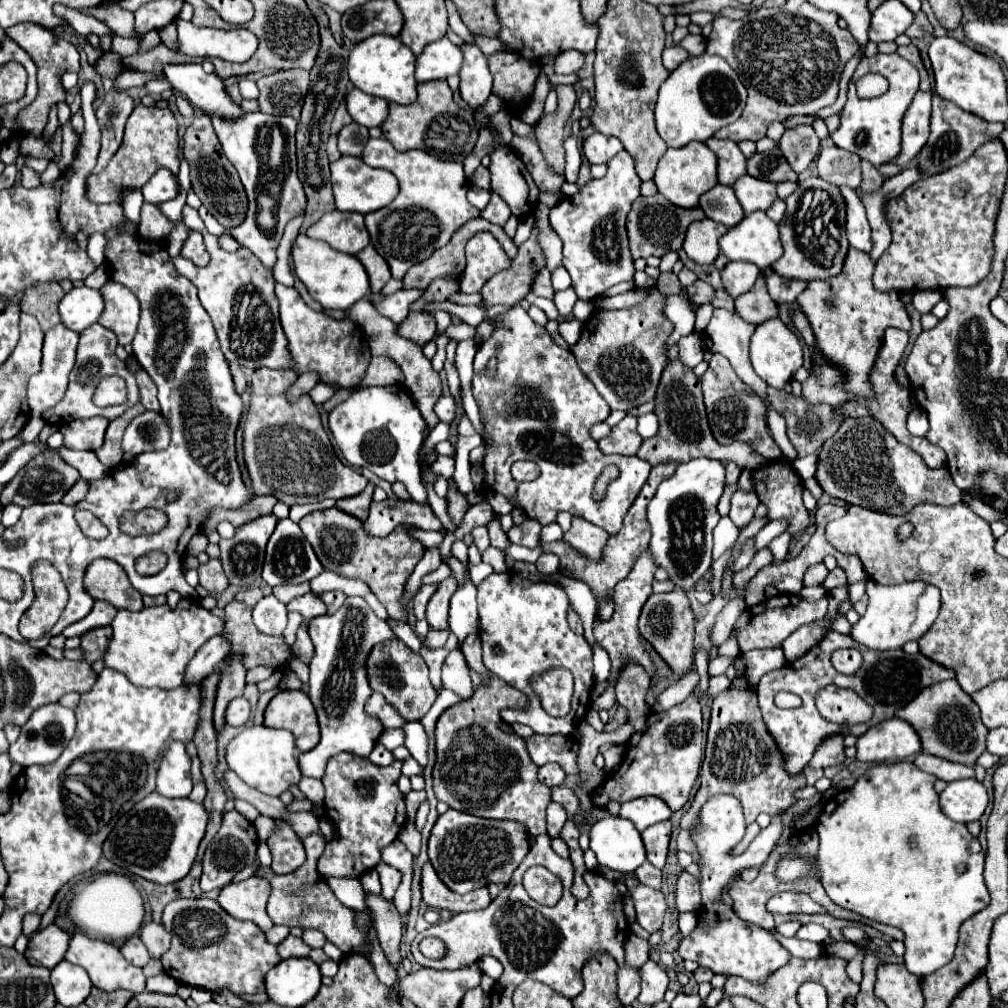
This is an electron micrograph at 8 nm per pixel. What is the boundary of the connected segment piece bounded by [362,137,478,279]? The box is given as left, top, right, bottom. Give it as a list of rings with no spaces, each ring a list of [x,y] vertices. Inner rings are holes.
[[[384,137],[370,139],[364,147],[362,159],[370,167],[382,167],[394,173],[400,183],[400,193],[388,207],[364,217],[370,243],[386,259],[394,279],[402,279],[412,265],[446,245],[458,227],[478,215],[478,209],[466,199],[468,181],[464,177],[462,163],[440,161],[420,149],[400,153]]]

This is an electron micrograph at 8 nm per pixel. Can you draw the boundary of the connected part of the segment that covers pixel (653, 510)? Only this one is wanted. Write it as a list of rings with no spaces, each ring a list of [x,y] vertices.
[[[698,457],[694,461],[682,463],[678,465],[676,473],[668,479],[664,479],[656,491],[656,495],[652,497],[652,501],[648,503],[648,523],[652,529],[652,537],[650,537],[650,553],[652,553],[652,561],[656,561],[656,567],[664,569],[670,577],[670,581],[674,583],[676,589],[690,593],[696,583],[704,577],[704,573],[710,569],[712,563],[712,531],[720,519],[718,515],[718,499],[722,495],[724,489],[724,467],[720,461],[716,459],[708,459],[708,457]]]

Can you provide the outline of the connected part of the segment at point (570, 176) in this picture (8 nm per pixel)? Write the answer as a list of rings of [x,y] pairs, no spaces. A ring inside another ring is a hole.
[[[578,121],[572,124],[572,135],[564,140],[565,149],[565,179],[567,182],[576,183],[578,179],[579,170],[582,164],[582,156],[578,147],[577,136],[580,130]]]

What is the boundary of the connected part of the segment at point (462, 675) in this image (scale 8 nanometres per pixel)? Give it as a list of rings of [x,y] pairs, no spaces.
[[[452,651],[442,666],[442,686],[452,689],[456,695],[460,695],[464,701],[472,697],[472,687],[470,687],[470,675],[466,667],[466,659],[460,651]]]

